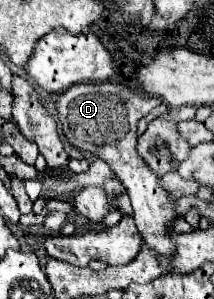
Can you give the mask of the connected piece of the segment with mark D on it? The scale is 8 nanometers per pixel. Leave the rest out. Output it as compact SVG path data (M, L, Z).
M111 82L79 84L63 92L57 98L55 106L59 112L65 138L75 148L105 160L109 168L115 172L115 176L119 176L119 180L129 192L129 198L133 200L133 218L135 224L139 224L143 242L156 252L160 263L167 266L175 254L174 241L167 235L169 233L167 222L175 218L171 216L173 198L159 186L159 178L147 168L147 164L143 164L143 160L139 160L139 154L135 150L137 122L143 116L147 116L155 106L159 106L161 100L137 94L139 92L133 92L123 84L111 84Z

